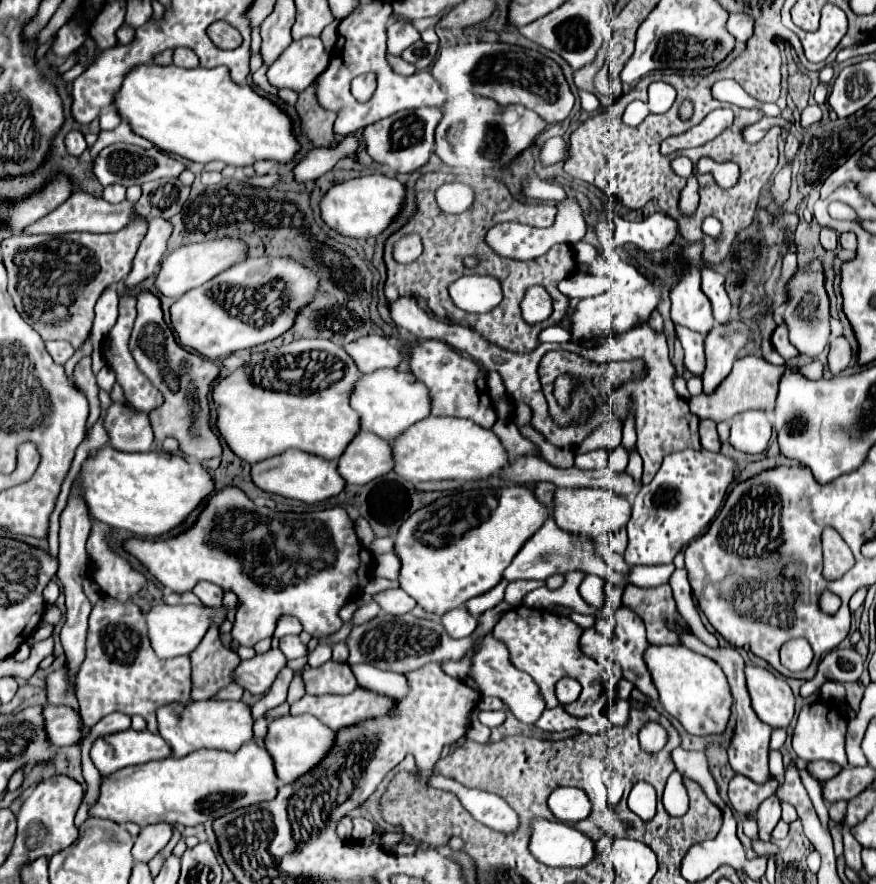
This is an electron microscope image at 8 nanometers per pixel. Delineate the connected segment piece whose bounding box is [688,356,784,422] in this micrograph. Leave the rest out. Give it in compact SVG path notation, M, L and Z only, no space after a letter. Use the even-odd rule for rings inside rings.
M758 356L740 358L734 362L732 372L720 382L720 386L718 386L718 390L714 390L714 394L698 394L688 400L690 410L698 418L710 418L714 422L730 420L732 416L746 412L746 410L772 412L774 402L776 402L776 394L778 394L778 380L782 374L784 374L784 366L772 366Z

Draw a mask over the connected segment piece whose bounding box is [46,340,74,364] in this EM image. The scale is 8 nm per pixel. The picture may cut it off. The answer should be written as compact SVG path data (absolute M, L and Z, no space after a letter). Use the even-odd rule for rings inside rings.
M54 340L54 342L46 342L46 350L54 358L54 362L62 364L62 356L58 356L58 352L74 352L74 346L70 346L70 342L66 340Z

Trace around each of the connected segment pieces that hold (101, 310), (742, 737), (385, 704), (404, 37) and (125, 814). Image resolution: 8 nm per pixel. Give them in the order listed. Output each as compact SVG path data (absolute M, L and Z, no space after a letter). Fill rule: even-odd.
M112 286L110 290L102 292L102 298L96 302L96 318L94 318L94 328L92 328L92 342L94 342L94 352L92 352L92 370L98 372L98 366L104 364L102 358L102 342L110 328L114 326L118 318L118 292Z
M740 716L728 750L730 766L734 768L734 772L744 774L756 784L764 784L770 780L768 772L770 732L772 728L766 726L760 718Z
M358 686L348 696L310 696L310 694L306 694L298 702L292 704L290 714L312 714L320 722L324 722L326 726L330 726L332 730L342 730L342 728L356 726L356 724L360 724L364 720L370 720L370 718L380 718L380 716L392 714L394 706L396 706L396 702L392 698L382 696L382 694L374 692L374 690L366 690L366 688Z
M390 22L388 24L388 52L394 56L400 56L402 50L412 46L416 40L420 40L420 32L410 22Z
M250 740L238 752L202 748L182 758L170 756L146 766L118 770L116 774L102 778L100 798L90 814L96 818L114 820L118 824L136 822L138 826L148 826L168 822L198 826L232 810L276 798L276 794L278 776L274 770L274 760L264 746Z

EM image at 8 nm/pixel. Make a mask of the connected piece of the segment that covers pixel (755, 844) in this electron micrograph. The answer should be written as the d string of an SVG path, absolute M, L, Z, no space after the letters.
M752 840L752 848L758 855L773 854L780 852L779 847L773 842L764 842L762 840Z

